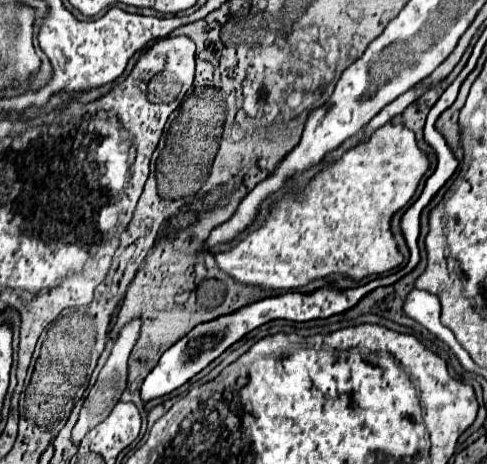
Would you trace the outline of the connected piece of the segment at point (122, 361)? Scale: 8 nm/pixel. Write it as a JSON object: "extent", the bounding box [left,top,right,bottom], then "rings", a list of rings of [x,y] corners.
{"extent":[72,317,140,443],"rings":[[[134,317],[130,323],[126,323],[122,327],[122,331],[120,331],[120,335],[118,335],[118,339],[116,339],[116,343],[112,347],[112,353],[110,353],[106,365],[102,367],[102,371],[98,375],[96,385],[90,389],[88,397],[84,399],[84,405],[82,405],[82,411],[80,411],[80,419],[78,419],[78,423],[76,423],[74,431],[72,431],[72,437],[74,437],[76,443],[80,443],[80,439],[84,439],[84,435],[92,427],[96,427],[100,421],[104,421],[110,415],[110,411],[114,409],[114,405],[120,401],[122,383],[124,383],[124,389],[126,389],[126,381],[128,381],[128,357],[130,357],[130,351],[134,349],[138,337],[140,337],[140,317]]]}

